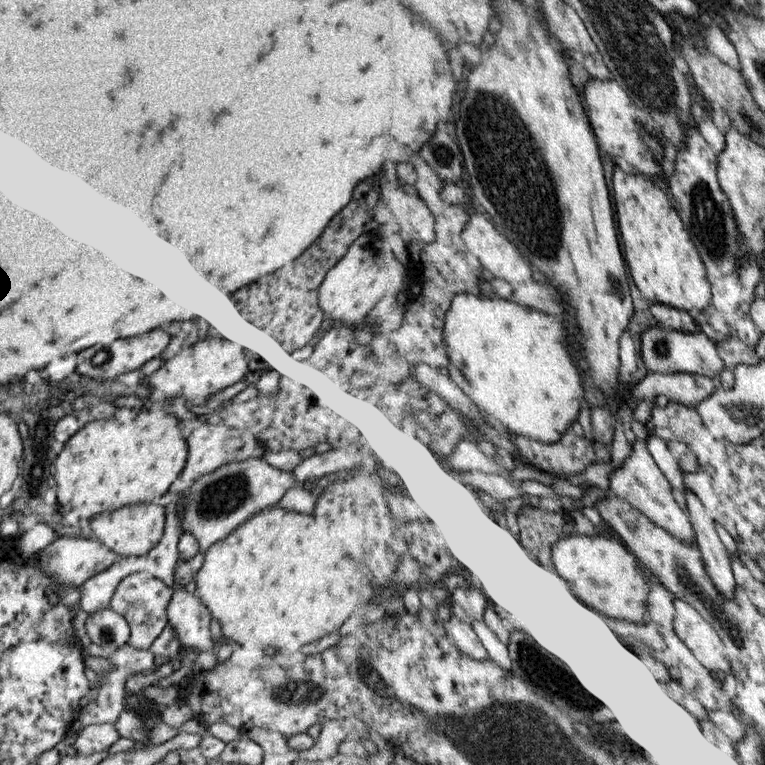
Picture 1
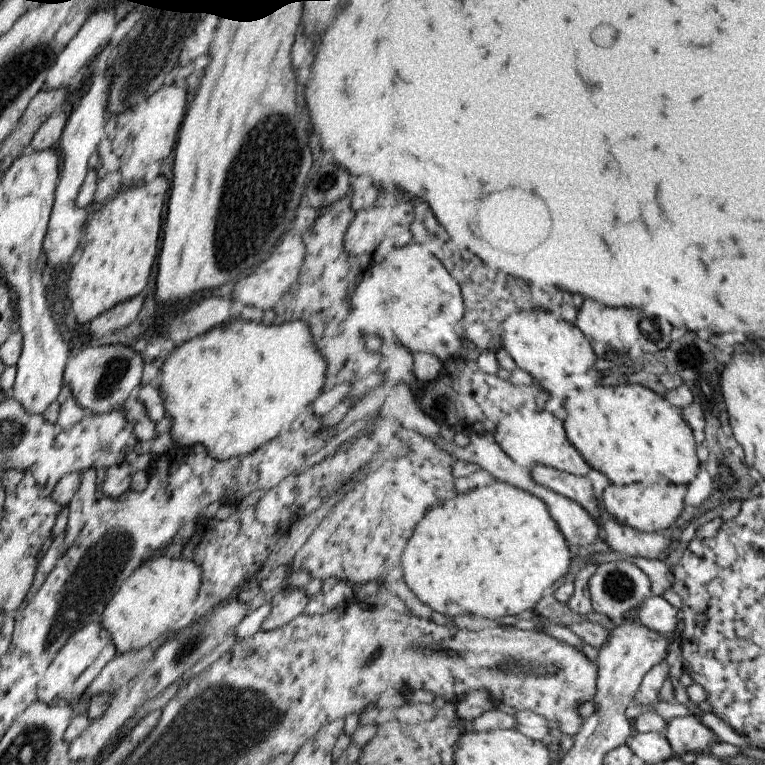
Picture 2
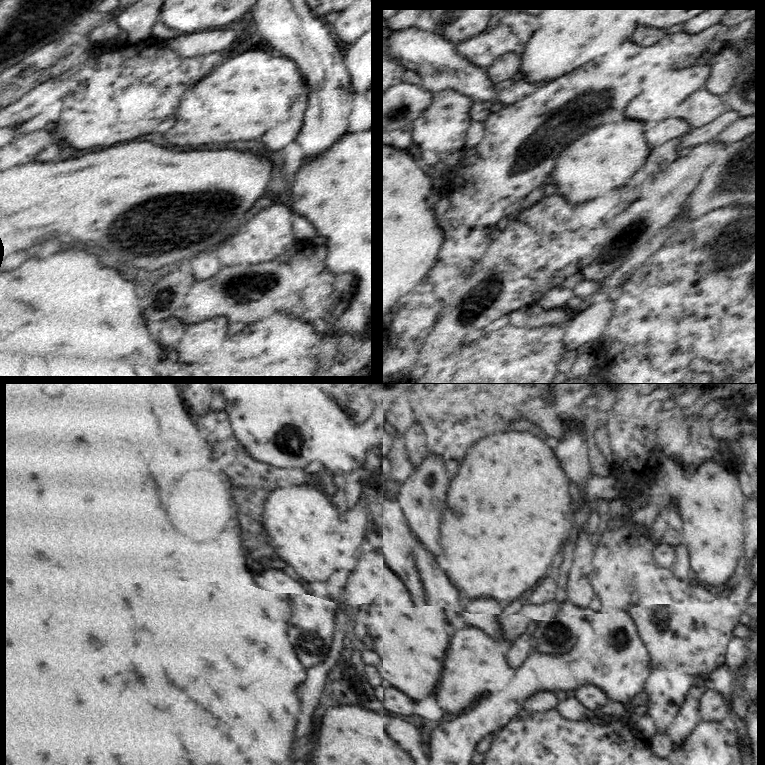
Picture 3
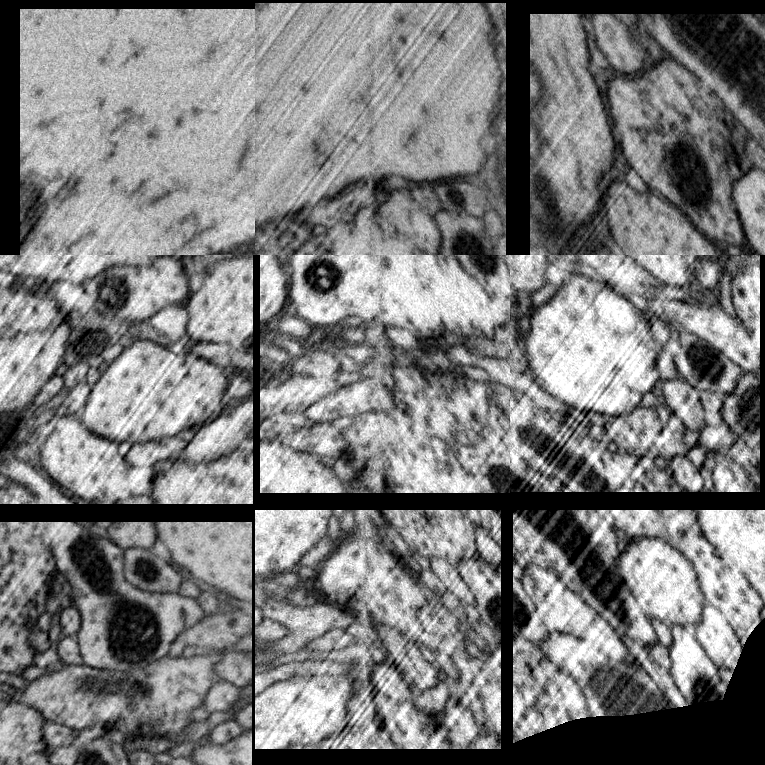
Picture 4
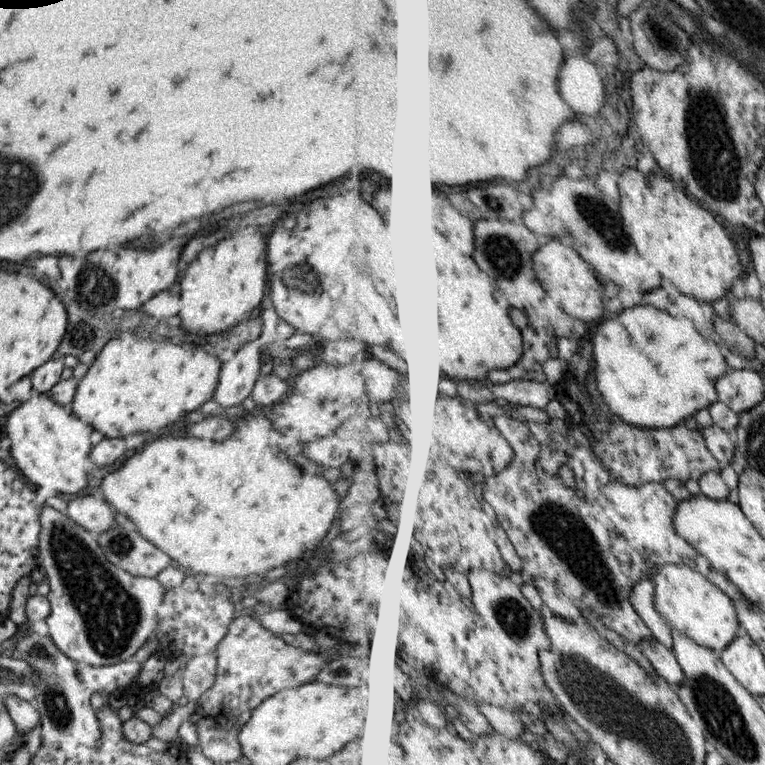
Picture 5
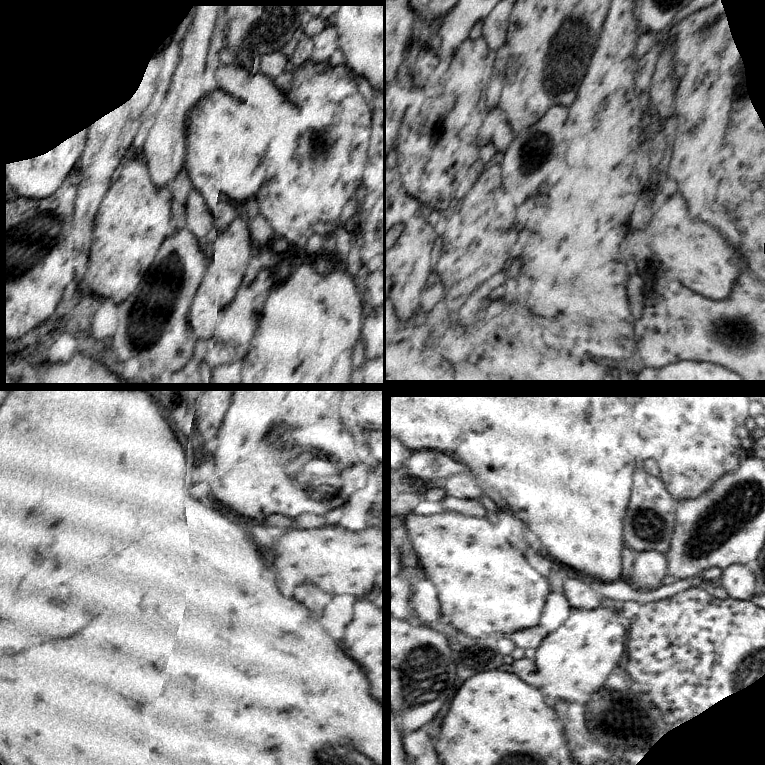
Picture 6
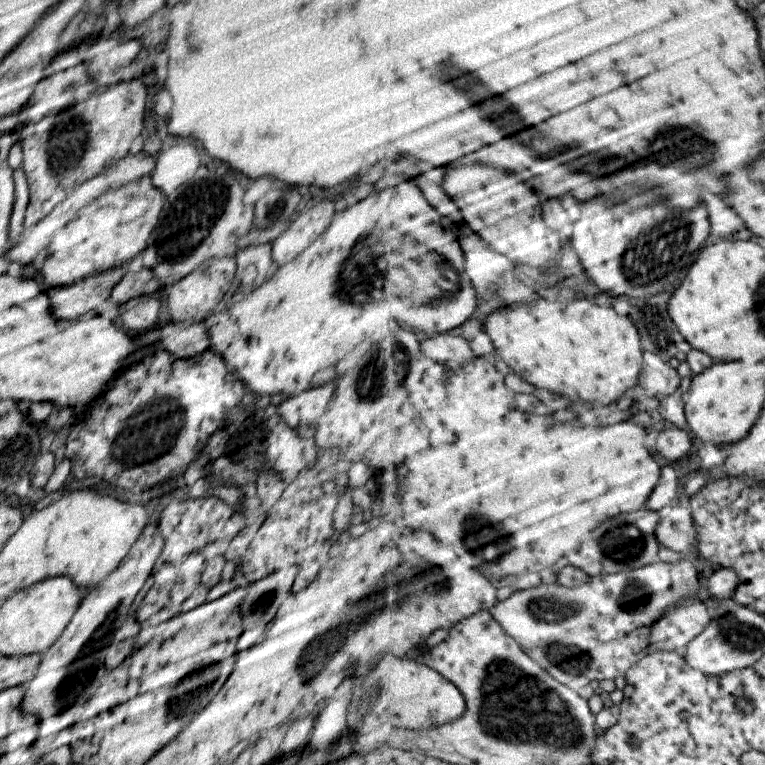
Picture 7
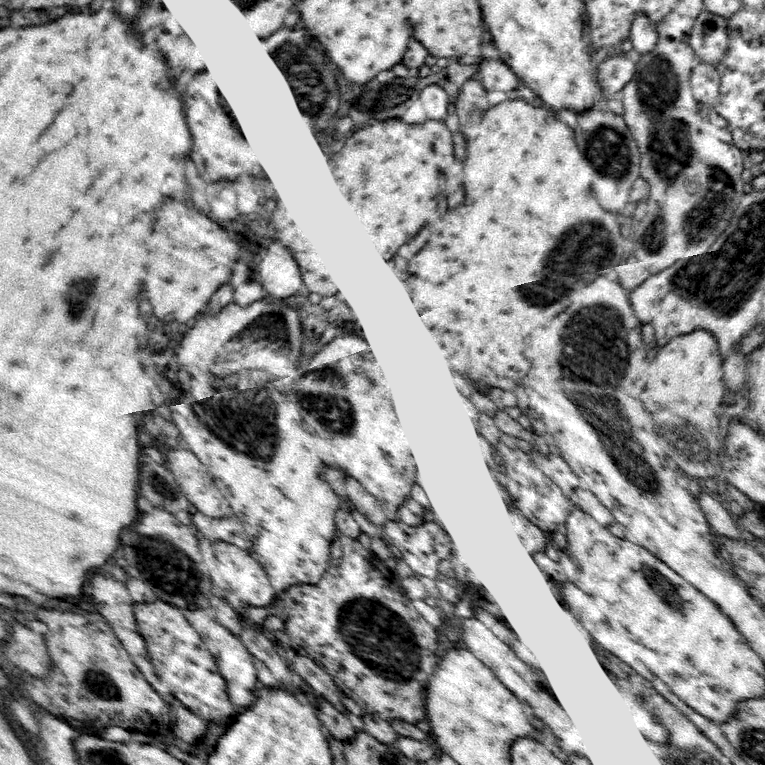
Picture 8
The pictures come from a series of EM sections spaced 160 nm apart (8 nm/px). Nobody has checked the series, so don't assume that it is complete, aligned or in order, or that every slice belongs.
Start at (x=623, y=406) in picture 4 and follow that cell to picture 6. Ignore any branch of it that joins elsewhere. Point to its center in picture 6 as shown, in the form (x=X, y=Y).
(x=245, y=130)

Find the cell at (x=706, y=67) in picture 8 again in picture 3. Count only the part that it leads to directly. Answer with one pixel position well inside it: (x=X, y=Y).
(x=610, y=655)

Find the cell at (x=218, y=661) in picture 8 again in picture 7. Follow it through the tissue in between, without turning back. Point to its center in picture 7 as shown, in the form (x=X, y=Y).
(x=86, y=296)

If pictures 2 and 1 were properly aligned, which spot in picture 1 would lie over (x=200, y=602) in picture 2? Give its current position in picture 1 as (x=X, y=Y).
(x=581, y=583)

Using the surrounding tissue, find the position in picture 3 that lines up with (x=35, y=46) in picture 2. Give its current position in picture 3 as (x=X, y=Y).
(x=52, y=0)

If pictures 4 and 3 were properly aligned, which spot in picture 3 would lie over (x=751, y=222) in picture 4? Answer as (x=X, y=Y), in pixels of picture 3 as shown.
(x=213, y=11)

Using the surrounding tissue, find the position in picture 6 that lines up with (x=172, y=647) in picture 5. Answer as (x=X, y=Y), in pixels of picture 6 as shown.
(x=718, y=431)

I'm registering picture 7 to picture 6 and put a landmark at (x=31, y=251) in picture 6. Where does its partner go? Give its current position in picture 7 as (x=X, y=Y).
(x=83, y=139)

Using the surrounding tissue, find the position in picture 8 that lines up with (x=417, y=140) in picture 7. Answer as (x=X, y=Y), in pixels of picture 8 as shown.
(x=143, y=327)

